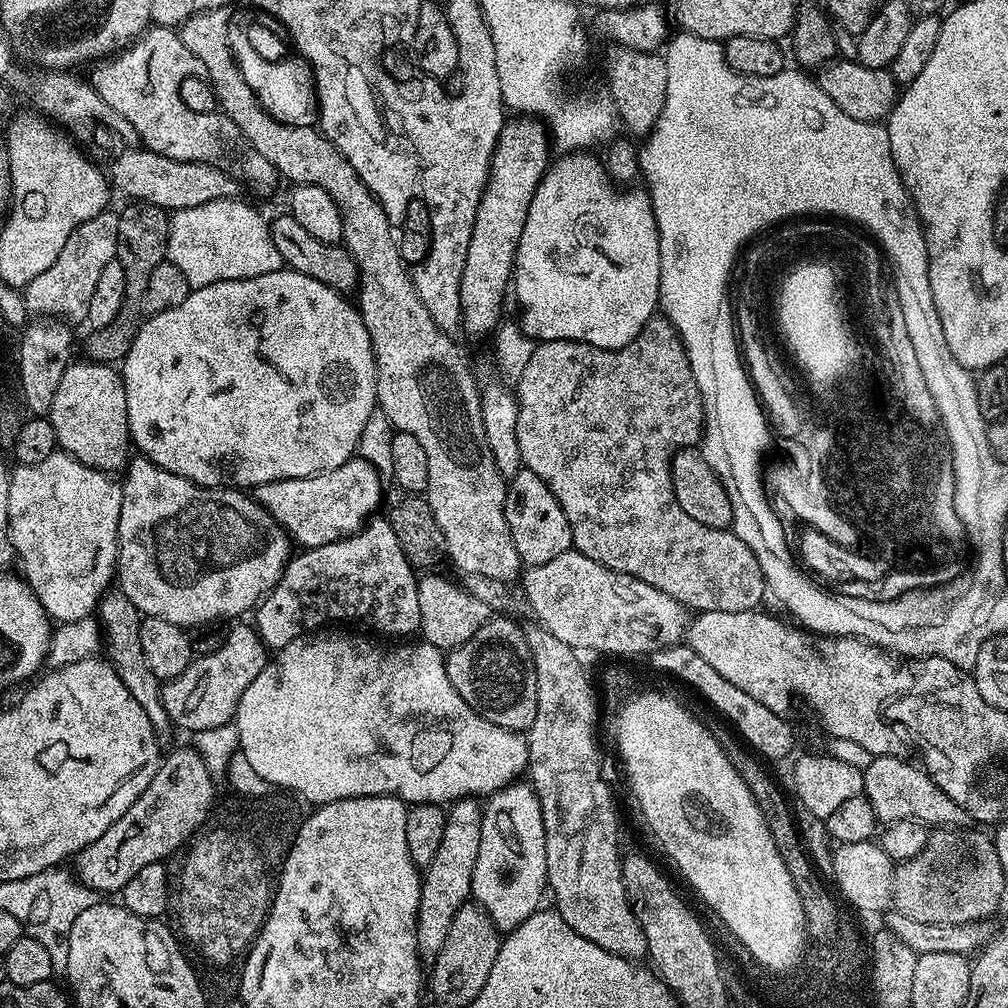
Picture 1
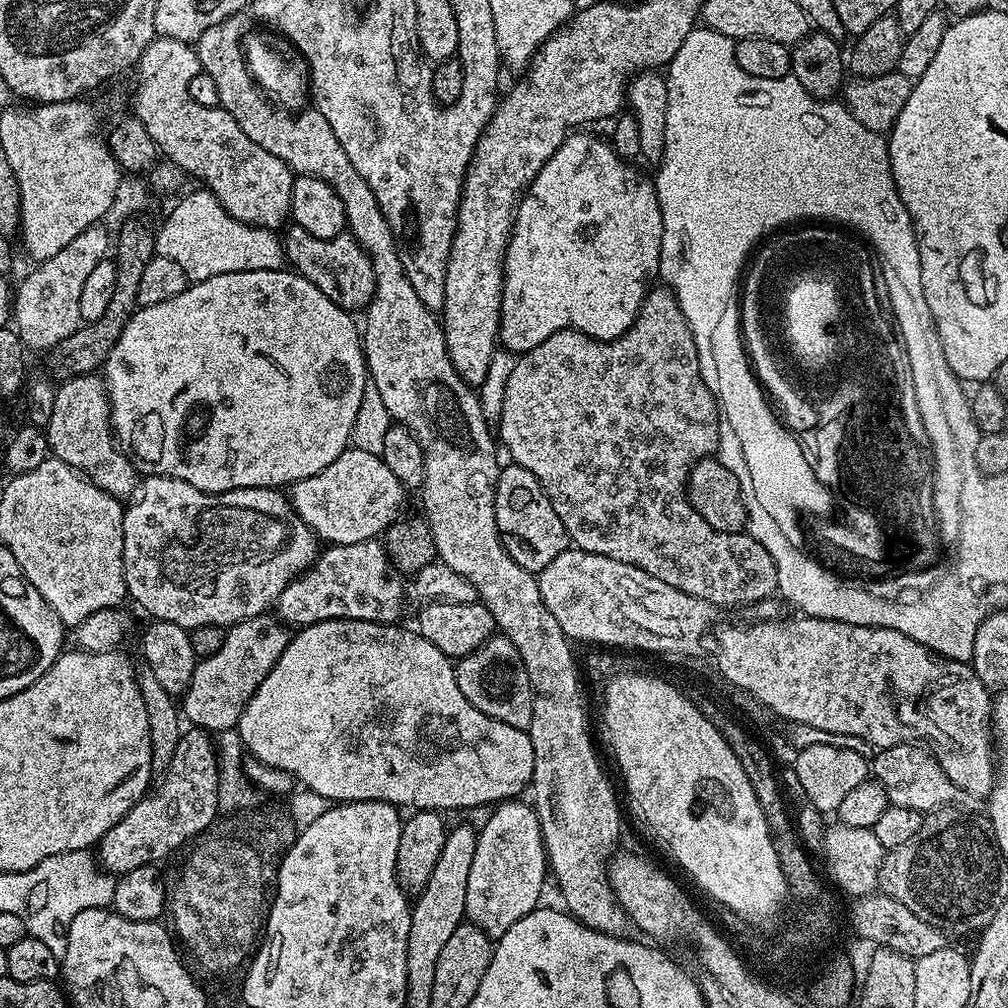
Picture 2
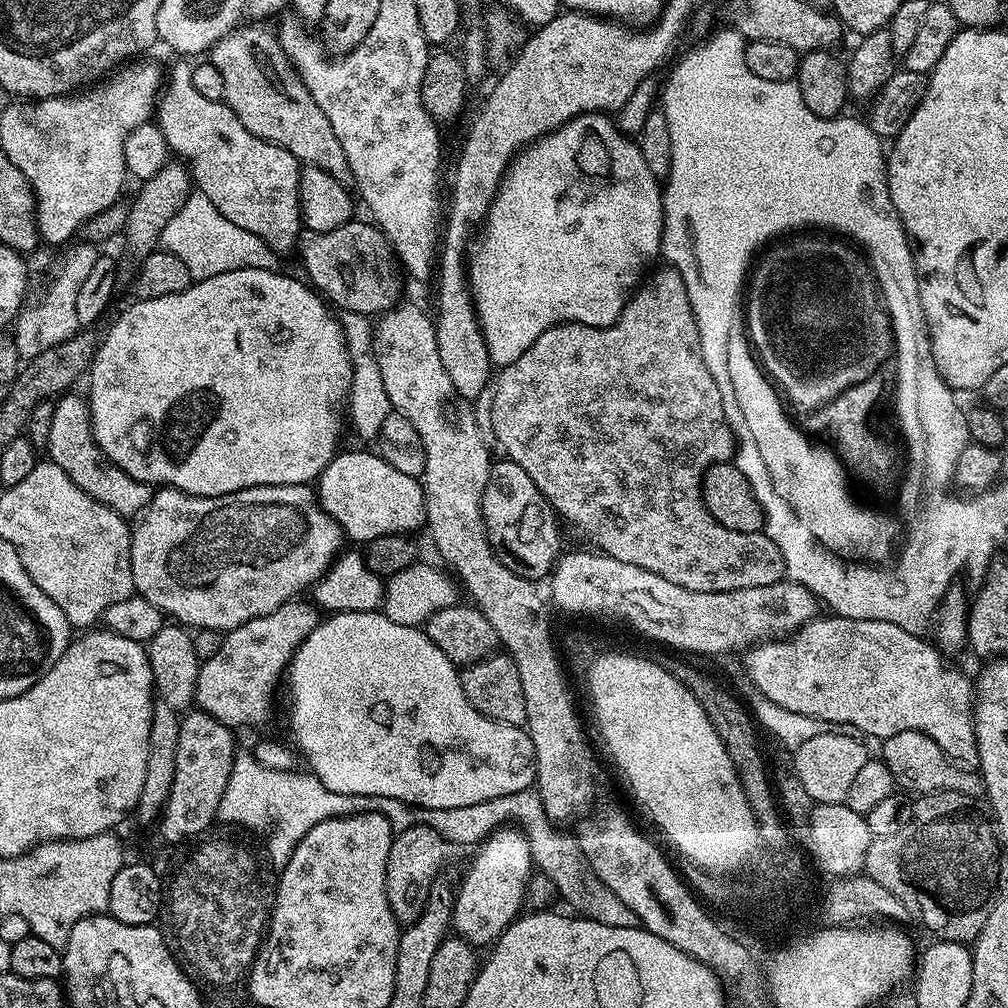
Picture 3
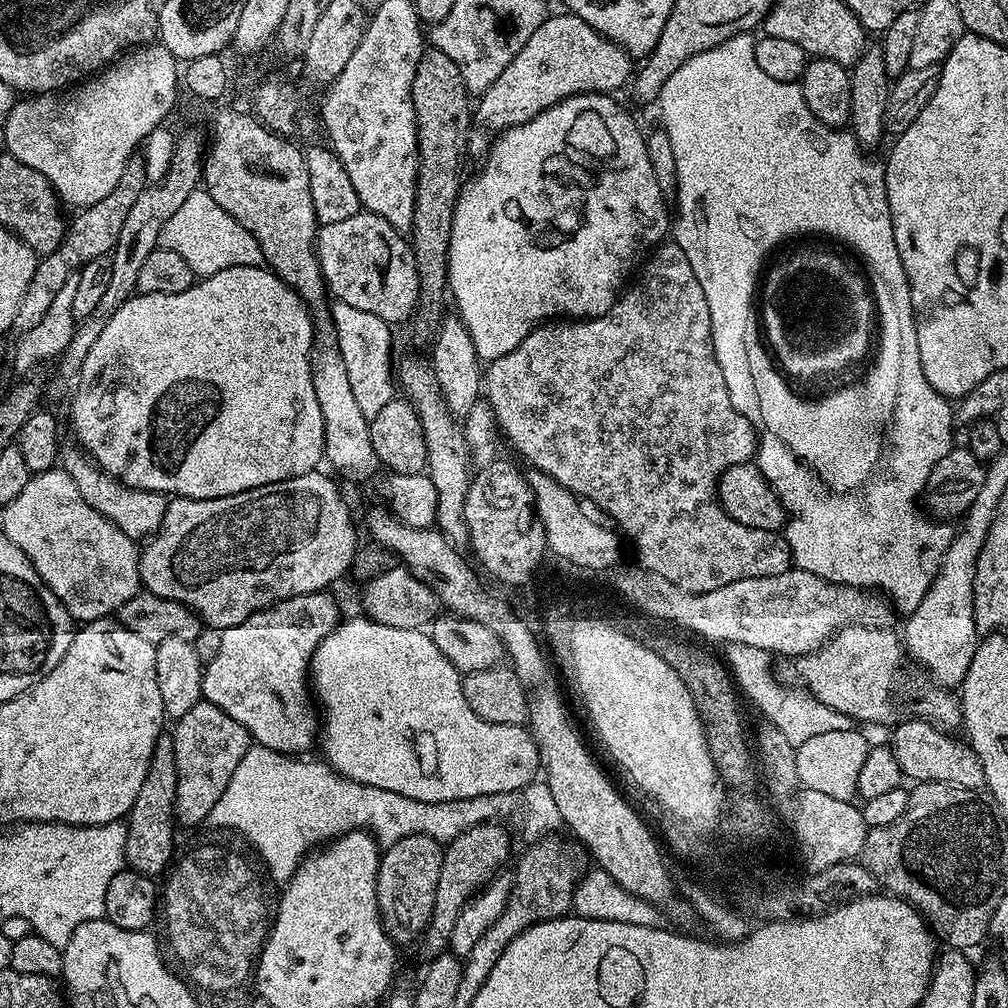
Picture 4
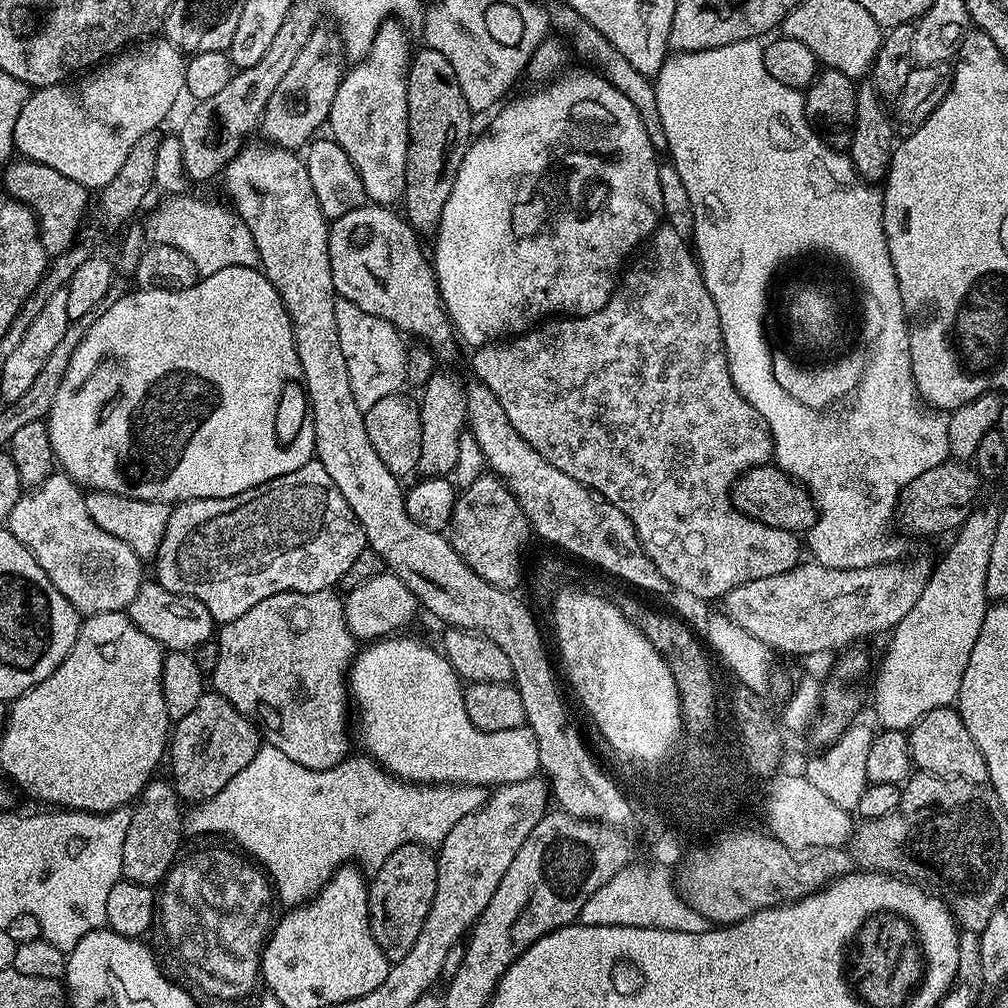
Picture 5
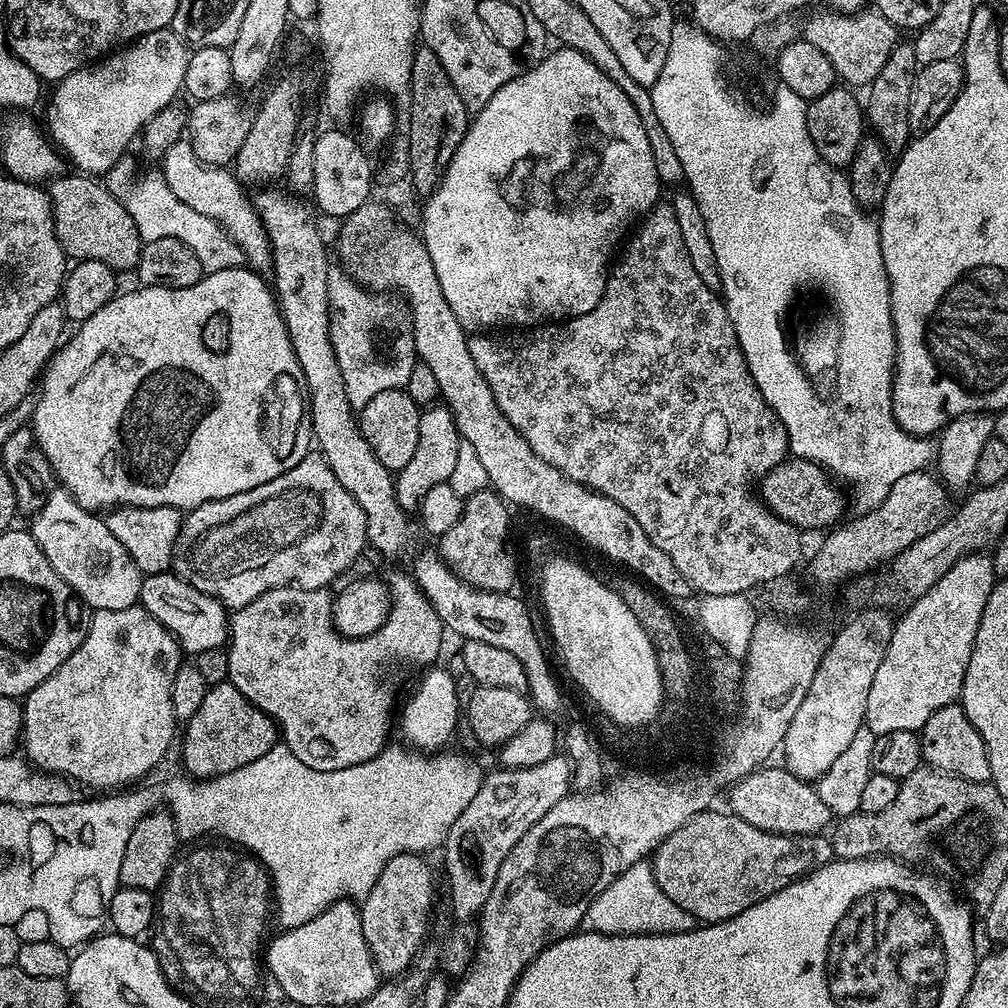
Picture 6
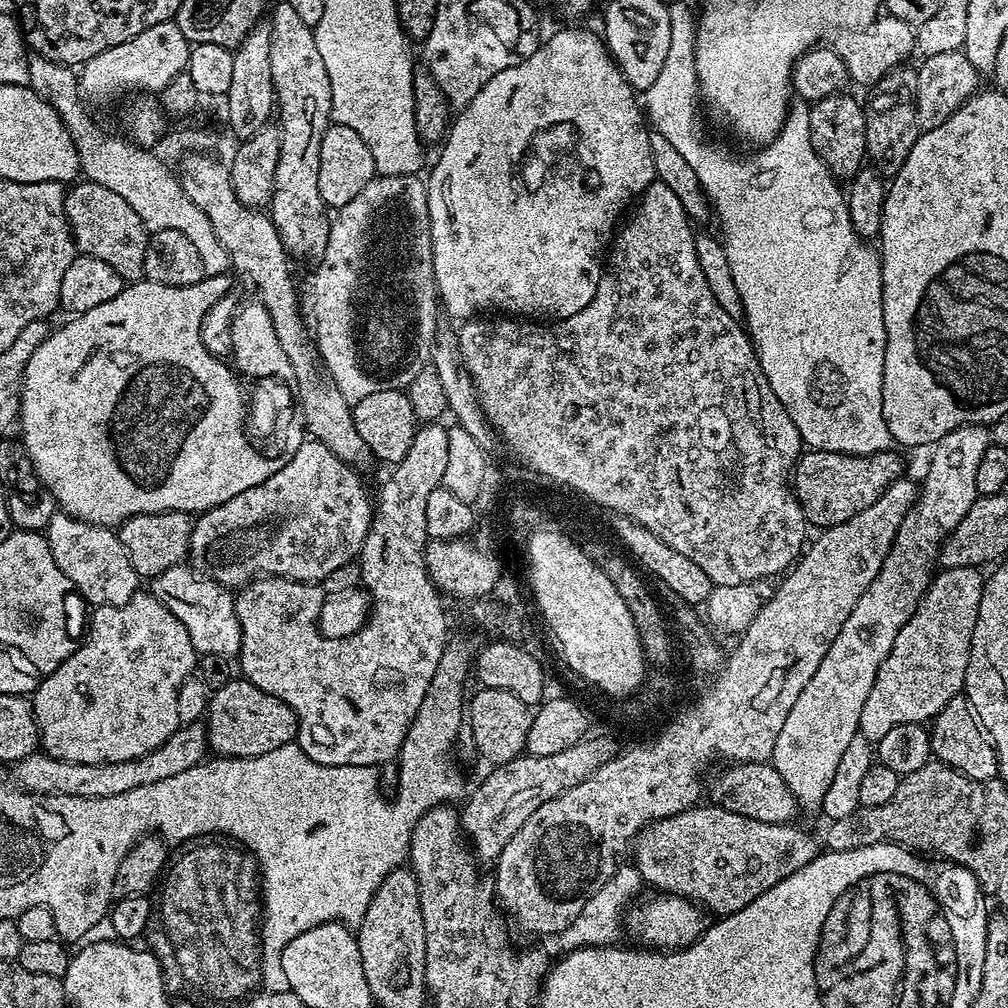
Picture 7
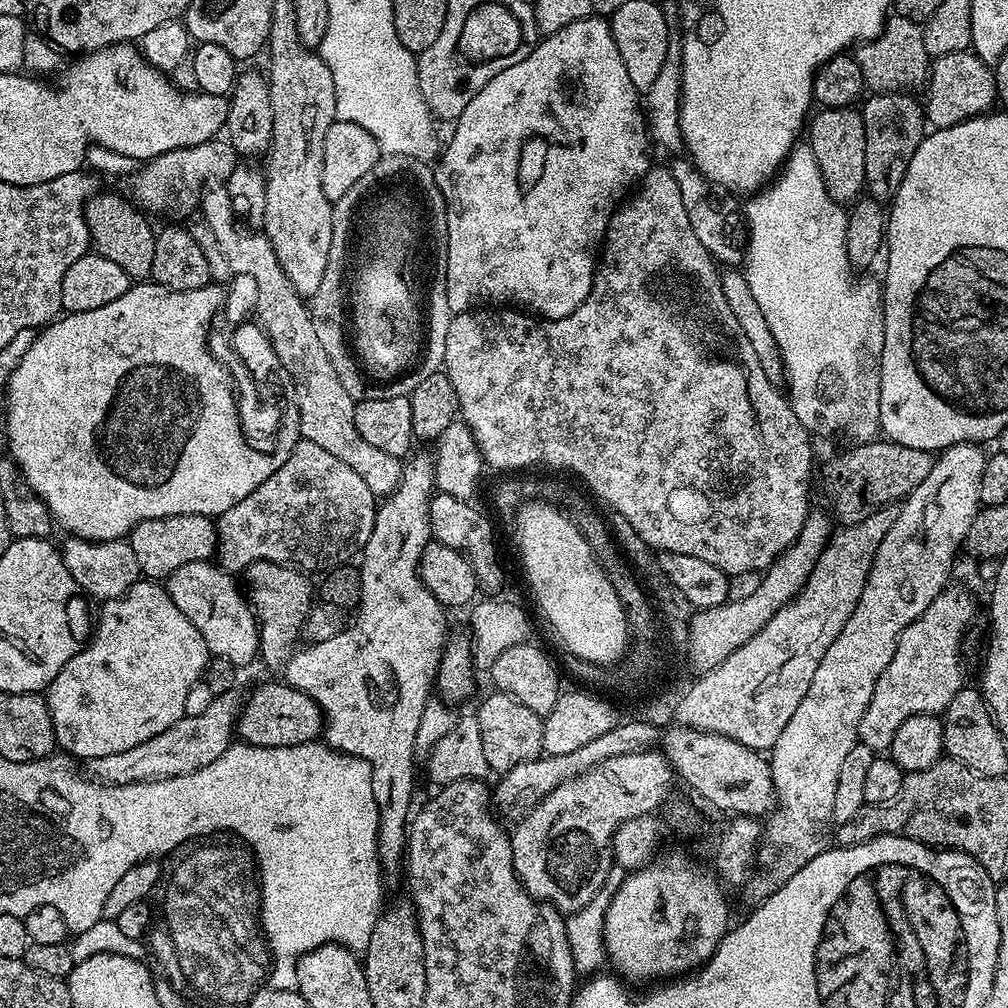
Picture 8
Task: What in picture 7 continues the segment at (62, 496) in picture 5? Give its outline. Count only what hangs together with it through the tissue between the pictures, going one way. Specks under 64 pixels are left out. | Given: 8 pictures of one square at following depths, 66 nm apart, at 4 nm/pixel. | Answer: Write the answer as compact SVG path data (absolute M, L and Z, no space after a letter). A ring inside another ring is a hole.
M57 510L54 518L50 518L46 535L50 554L54 554L54 562L58 562L58 570L66 574L73 589L77 593L80 591L89 600L89 605L122 606L130 602L141 587L142 578L134 570L126 546L122 546L113 529L75 520L68 513Z

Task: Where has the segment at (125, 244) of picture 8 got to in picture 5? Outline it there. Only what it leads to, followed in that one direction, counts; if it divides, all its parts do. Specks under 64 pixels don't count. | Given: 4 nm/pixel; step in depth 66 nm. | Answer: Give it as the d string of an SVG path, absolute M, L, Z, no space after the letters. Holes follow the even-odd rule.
M16 158L3 169L3 191L14 200L20 200L36 213L36 224L40 228L40 241L49 257L61 255L78 240L76 231L84 220L88 208L89 189L84 188L72 178L50 170L50 166L39 164L27 158Z

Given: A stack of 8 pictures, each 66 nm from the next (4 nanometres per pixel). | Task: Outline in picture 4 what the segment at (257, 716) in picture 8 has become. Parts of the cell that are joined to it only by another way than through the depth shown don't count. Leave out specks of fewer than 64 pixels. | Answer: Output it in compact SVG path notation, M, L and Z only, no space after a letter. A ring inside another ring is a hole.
M203 698L187 714L182 714L173 728L176 729L171 729L170 735L174 742L174 762L178 766L175 819L192 828L207 821L208 808L224 788L244 747L253 747L254 741L242 722L234 722L230 714Z

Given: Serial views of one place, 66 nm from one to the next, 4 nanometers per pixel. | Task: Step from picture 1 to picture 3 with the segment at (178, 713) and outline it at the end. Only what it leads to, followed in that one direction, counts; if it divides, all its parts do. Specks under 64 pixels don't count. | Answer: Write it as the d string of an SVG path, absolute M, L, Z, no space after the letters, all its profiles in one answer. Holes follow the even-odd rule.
M293 598L278 610L262 614L225 635L222 650L201 663L194 701L199 711L218 718L233 730L243 724L260 724L267 718L276 683L281 683L298 646L322 619L315 603L300 599L304 598Z

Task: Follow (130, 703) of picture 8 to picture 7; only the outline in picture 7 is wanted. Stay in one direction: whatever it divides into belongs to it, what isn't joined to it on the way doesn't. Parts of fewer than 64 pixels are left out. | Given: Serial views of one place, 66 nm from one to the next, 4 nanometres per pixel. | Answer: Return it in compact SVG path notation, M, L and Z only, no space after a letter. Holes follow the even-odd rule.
M137 590L134 598L130 598L130 602L122 606L102 604L93 607L91 611L92 621L88 624L88 637L85 638L84 644L82 640L76 651L70 654L70 658L66 658L66 662L62 662L58 670L54 670L45 680L40 681L36 691L31 693L32 709L36 714L43 751L55 760L75 764L113 764L141 760L146 754L158 750L158 746L162 746L162 742L166 742L166 738L170 738L170 734L174 734L177 728L181 727L178 718L178 690L182 682L186 682L189 676L193 675L198 664L198 653L190 640L190 634L186 632L186 626L170 610L166 610L166 606L162 606L162 602L158 602L158 598L153 596L151 591Z

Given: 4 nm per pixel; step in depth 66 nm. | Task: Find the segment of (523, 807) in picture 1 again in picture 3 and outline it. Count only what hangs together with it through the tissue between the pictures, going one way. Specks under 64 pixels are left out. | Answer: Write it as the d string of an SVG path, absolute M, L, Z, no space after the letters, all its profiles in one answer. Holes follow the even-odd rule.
M502 826L496 829L481 843L477 851L479 852L476 858L456 892L456 902L452 908L452 928L460 939L467 941L472 947L482 948L485 943L495 943L512 921L519 917L522 910L520 908L524 906L527 897L527 884L534 874L534 865L529 840L516 826Z

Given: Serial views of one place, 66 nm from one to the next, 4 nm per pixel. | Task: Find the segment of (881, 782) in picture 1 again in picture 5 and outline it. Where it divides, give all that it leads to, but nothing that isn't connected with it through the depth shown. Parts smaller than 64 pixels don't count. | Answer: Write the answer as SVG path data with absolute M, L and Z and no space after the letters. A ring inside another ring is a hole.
M955 707L935 708L930 710L919 722L913 724L908 732L908 745L913 765L920 772L931 772L934 776L969 780L971 784L988 784L986 758L978 750L978 742L970 738L966 722L962 722Z

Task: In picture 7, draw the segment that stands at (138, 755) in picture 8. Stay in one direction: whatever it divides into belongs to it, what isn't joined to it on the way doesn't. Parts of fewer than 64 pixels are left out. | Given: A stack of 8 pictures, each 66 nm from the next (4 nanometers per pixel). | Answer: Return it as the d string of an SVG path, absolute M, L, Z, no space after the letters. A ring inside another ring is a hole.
M203 723L186 724L177 728L158 750L146 754L141 760L131 760L130 762L114 762L113 764L75 764L65 760L55 760L53 756L45 754L43 751L36 751L33 756L27 756L16 761L14 765L14 780L25 792L37 792L40 796L89 796L90 798L110 798L114 794L126 794L130 790L138 790L138 786L143 784L153 784L162 782L162 778L174 778L174 774L181 770L195 767L205 759L204 752L209 751L206 739L206 728Z

